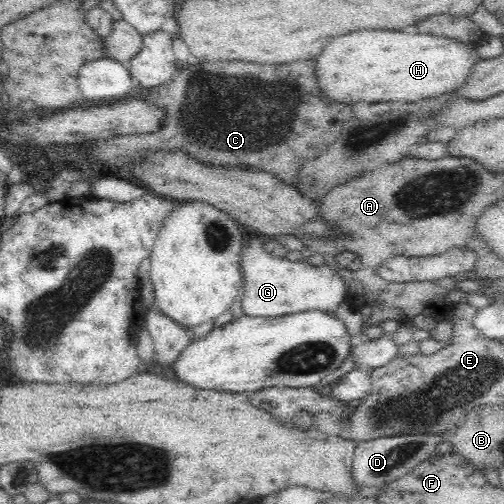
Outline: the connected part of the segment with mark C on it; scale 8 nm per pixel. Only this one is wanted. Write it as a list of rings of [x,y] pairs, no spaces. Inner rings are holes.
[[[302,60],[302,62],[292,62],[292,64],[244,64],[244,62],[206,62],[201,61],[198,64],[191,65],[187,62],[177,61],[176,72],[172,76],[171,80],[165,84],[159,85],[158,87],[153,87],[146,96],[146,101],[156,104],[158,108],[162,108],[166,112],[166,120],[162,124],[162,128],[156,132],[156,134],[132,134],[132,136],[112,136],[108,140],[98,140],[92,150],[88,150],[88,158],[90,160],[96,160],[100,164],[106,164],[106,166],[122,166],[128,162],[128,156],[132,154],[148,154],[150,150],[154,148],[168,148],[168,150],[184,150],[188,152],[188,156],[196,158],[198,162],[206,162],[206,164],[211,164],[212,166],[249,166],[250,168],[255,168],[256,170],[263,170],[264,172],[271,172],[277,176],[284,184],[294,185],[296,184],[296,179],[294,176],[298,174],[298,170],[302,168],[302,162],[308,160],[308,158],[316,158],[320,156],[324,150],[328,149],[331,145],[335,144],[338,136],[340,136],[340,130],[342,130],[342,125],[344,125],[348,120],[353,118],[354,112],[352,106],[348,104],[336,104],[336,102],[324,102],[322,92],[320,92],[320,86],[318,86],[318,80],[316,80],[316,74],[314,74],[316,66],[314,66],[314,60]]]

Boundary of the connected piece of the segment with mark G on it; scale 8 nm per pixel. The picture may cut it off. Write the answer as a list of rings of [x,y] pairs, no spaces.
[[[260,238],[252,240],[244,245],[239,260],[245,283],[244,293],[240,297],[244,316],[284,316],[312,308],[336,315],[334,311],[348,298],[348,288],[336,270],[326,264],[316,266],[307,261],[273,257],[264,249],[265,242]]]

